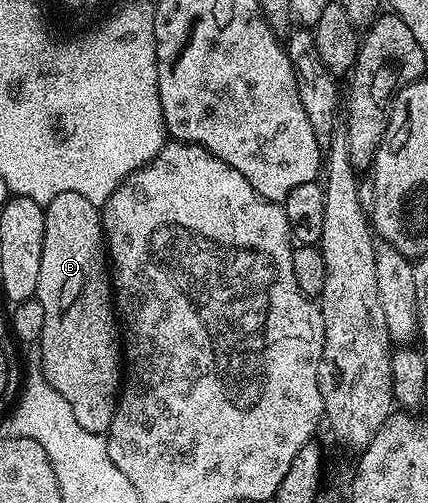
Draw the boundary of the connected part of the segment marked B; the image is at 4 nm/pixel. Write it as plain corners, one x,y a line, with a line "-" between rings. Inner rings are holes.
61,191
61,195
47,202
43,214
45,215
45,243
41,247
41,275
37,275
35,297
41,303
41,307
45,307
45,331
41,331
41,339
37,343
37,350
39,349
37,365
43,370
45,379
51,384
53,391
58,391
65,398
65,403
69,403
77,423
81,423
85,431
106,434
107,428
113,423
115,402
118,401
121,392
121,325
117,320
117,310
113,304
113,282
109,272
109,254
103,235
101,209
100,206
89,203
85,195
77,195
77,191

